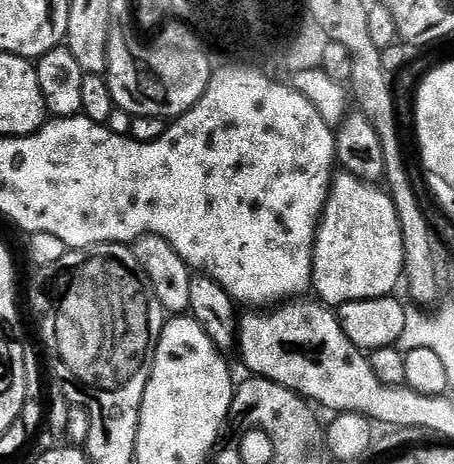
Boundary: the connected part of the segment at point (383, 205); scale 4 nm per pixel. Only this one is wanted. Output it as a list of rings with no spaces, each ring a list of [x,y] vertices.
[[[348,173],[334,174],[329,188],[329,199],[321,222],[317,224],[317,239],[313,243],[313,282],[312,290],[317,290],[320,302],[336,309],[344,303],[378,299],[393,295],[398,283],[402,282],[405,269],[403,257],[403,233],[399,229],[399,213],[395,213],[393,196],[384,186],[376,182],[360,179]]]

